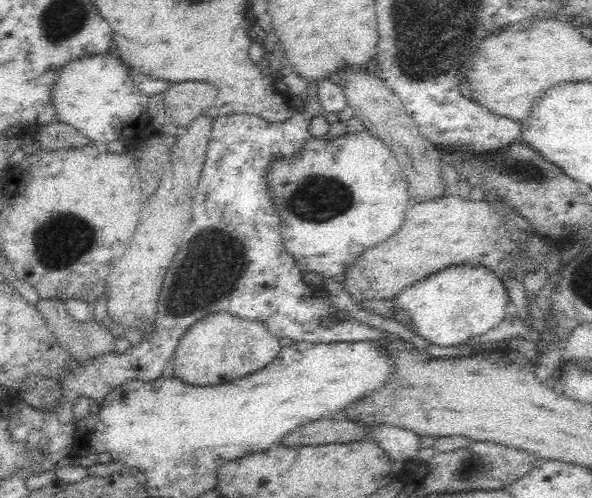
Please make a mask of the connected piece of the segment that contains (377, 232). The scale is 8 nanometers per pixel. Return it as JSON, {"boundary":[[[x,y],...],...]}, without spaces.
{"boundary":[[[366,130],[356,134],[346,133],[344,136],[332,141],[326,141],[324,138],[314,139],[310,137],[301,149],[299,156],[295,158],[278,158],[271,163],[269,189],[273,193],[276,212],[278,212],[278,216],[282,219],[281,233],[283,234],[283,242],[287,252],[296,260],[299,268],[313,280],[323,277],[340,278],[348,269],[352,269],[356,259],[358,259],[363,251],[378,245],[380,241],[386,241],[390,235],[394,235],[402,227],[402,223],[404,223],[404,217],[406,217],[404,213],[408,209],[408,199],[410,199],[408,195],[408,182],[392,150],[382,140],[374,137]]]}

